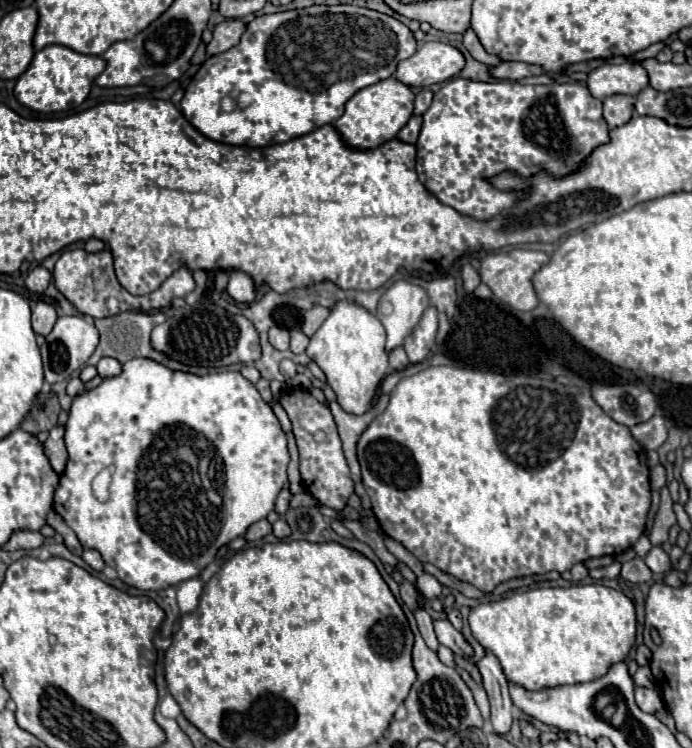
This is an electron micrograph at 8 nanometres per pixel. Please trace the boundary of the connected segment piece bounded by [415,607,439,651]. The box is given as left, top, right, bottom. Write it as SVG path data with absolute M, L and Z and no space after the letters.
M417 607L417 611L415 611L415 619L417 619L419 633L421 633L421 637L425 639L427 647L429 647L431 651L437 651L437 647L439 647L439 641L437 641L437 637L435 637L435 631L433 631L433 619L431 619L431 615L429 615L427 611L423 611L421 607Z

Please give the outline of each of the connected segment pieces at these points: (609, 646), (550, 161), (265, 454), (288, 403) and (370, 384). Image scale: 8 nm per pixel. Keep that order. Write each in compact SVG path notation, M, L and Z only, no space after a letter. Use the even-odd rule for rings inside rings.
M571 585L571 587L541 587L527 593L513 593L499 601L479 603L469 613L469 627L473 637L485 651L491 651L513 685L527 691L541 691L545 687L587 683L607 673L609 665L627 657L635 643L635 607L621 593L605 585Z
M455 77L447 81L433 97L431 107L423 113L423 125L417 147L415 171L419 181L443 203L477 221L487 221L503 209L527 199L527 191L501 191L491 185L491 177L513 171L523 179L539 171L561 179L583 167L591 151L609 143L609 127L603 119L601 101L595 99L581 83L521 85L517 81L473 81Z
M145 359L127 361L127 363L123 363L121 375L103 379L103 383L97 389L85 391L75 397L71 411L69 411L69 421L65 423L65 429L67 429L65 445L69 451L69 461L61 475L53 507L65 519L65 523L77 533L77 537L85 549L97 549L103 555L105 563L117 571L121 581L125 581L127 585L137 587L141 591L159 591L159 589L167 589L167 587L179 585L181 581L197 577L201 573L201 569L205 569L215 559L217 551L223 545L245 535L249 525L253 525L259 519L265 519L269 515L269 511L273 511L275 499L287 481L289 451L287 451L287 439L279 425L279 419L275 417L269 403L263 401L263 397L259 395L255 385L237 371L223 371L223 373L199 377L199 375L191 375L191 373L171 371L165 365L159 365L155 361L145 361ZM109 465L115 467L113 479L109 485L109 501L101 503L93 497L91 481L101 469L105 469Z
M295 389L295 391L285 393L279 399L279 403L287 411L293 423L293 433L297 439L299 459L301 459L299 471L301 471L301 479L307 491L315 499L319 499L325 507L343 509L347 505L349 495L353 493L353 481L349 475L349 467L341 449L341 439L337 435L337 427L335 427L331 411L305 389Z
M343 299L329 309L329 317L315 331L305 351L327 375L331 389L337 393L337 403L347 411L361 415L369 409L381 379L389 371L385 351L385 329L377 315L357 305L355 301Z

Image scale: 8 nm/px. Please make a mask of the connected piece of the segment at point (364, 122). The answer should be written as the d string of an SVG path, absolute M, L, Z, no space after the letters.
M395 77L383 79L375 85L369 85L357 91L347 103L345 113L335 121L335 131L341 135L343 143L353 149L375 149L385 141L393 139L401 127L413 115L413 91L407 85L401 85Z

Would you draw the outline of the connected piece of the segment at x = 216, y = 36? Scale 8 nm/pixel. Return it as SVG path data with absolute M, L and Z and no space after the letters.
M227 19L227 21L219 23L213 31L211 43L207 45L207 53L217 55L217 53L223 53L223 51L231 49L233 45L239 43L245 29L247 29L247 25L239 19Z

